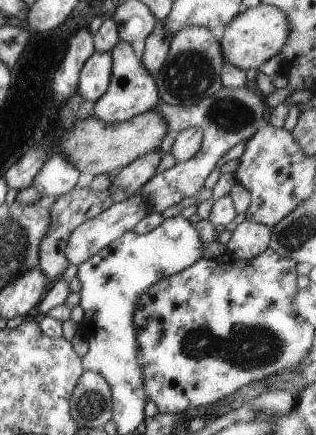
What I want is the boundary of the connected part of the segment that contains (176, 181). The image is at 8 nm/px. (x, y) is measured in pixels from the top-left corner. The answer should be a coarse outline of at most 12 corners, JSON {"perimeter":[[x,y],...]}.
{"perimeter":[[221,87],[196,105],[153,109],[200,149],[135,192],[149,211],[197,195],[216,161],[264,124],[264,96]]}

